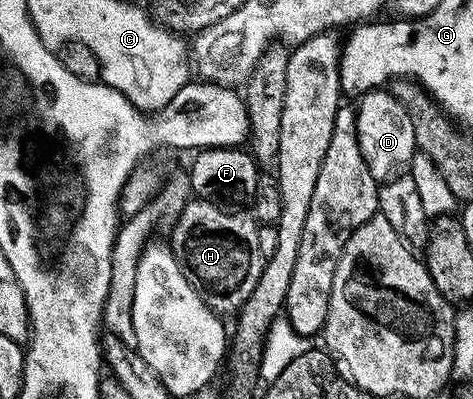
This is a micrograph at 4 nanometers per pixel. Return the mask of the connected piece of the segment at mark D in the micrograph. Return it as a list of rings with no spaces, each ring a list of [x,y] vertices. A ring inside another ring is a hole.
[[[386,89],[367,91],[358,101],[358,144],[372,177],[379,181],[389,181],[401,176],[414,162],[418,145],[414,136],[412,117],[408,117],[397,94],[390,92],[389,95]]]

